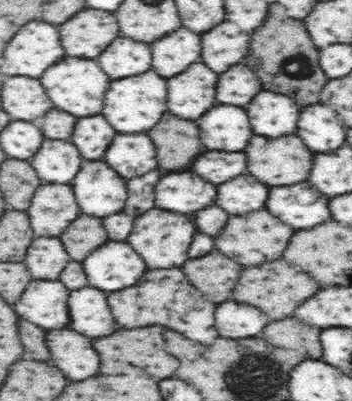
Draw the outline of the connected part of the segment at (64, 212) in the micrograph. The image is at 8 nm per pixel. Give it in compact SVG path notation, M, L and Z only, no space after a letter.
M70 183L37 187L27 211L37 237L57 237L81 215Z

